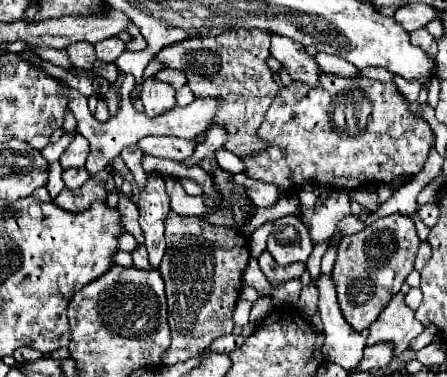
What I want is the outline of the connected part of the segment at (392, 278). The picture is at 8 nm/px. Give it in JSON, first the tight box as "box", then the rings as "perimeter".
{"box":[333,214,419,330],"perimeter":[[[391,214],[375,220],[363,232],[343,236],[339,242],[339,254],[333,268],[333,280],[337,286],[339,304],[345,320],[357,330],[365,330],[399,292],[405,278],[413,270],[415,254],[419,248],[415,224],[409,216]]]}

